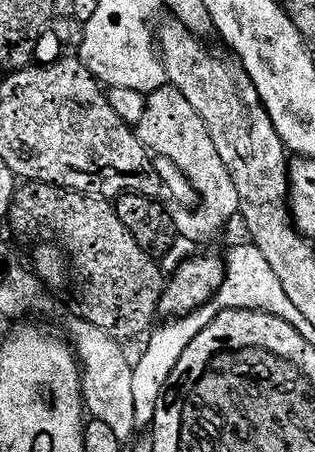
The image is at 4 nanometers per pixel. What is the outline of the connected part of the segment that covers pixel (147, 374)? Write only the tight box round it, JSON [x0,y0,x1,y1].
[133,245,282,428]

